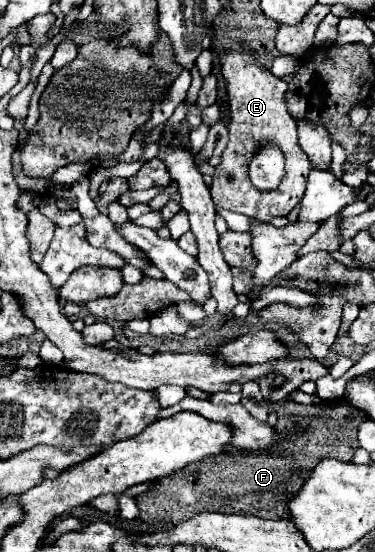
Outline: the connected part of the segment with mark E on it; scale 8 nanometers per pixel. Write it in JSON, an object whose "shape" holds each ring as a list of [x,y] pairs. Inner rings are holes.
{"shape":[[[232,44],[232,52],[228,52],[222,58],[222,74],[228,82],[232,118],[228,124],[230,140],[222,152],[222,162],[216,166],[216,174],[210,184],[210,194],[218,208],[270,222],[274,218],[288,216],[290,210],[302,200],[310,164],[308,164],[308,156],[298,146],[296,120],[286,110],[286,102],[284,102],[286,82],[276,78],[270,70],[264,70],[248,54],[250,54],[248,48],[244,48],[242,44]],[[266,144],[276,144],[286,158],[284,180],[280,182],[280,188],[274,188],[272,192],[260,192],[250,182],[248,175],[248,164],[252,156]]]}

